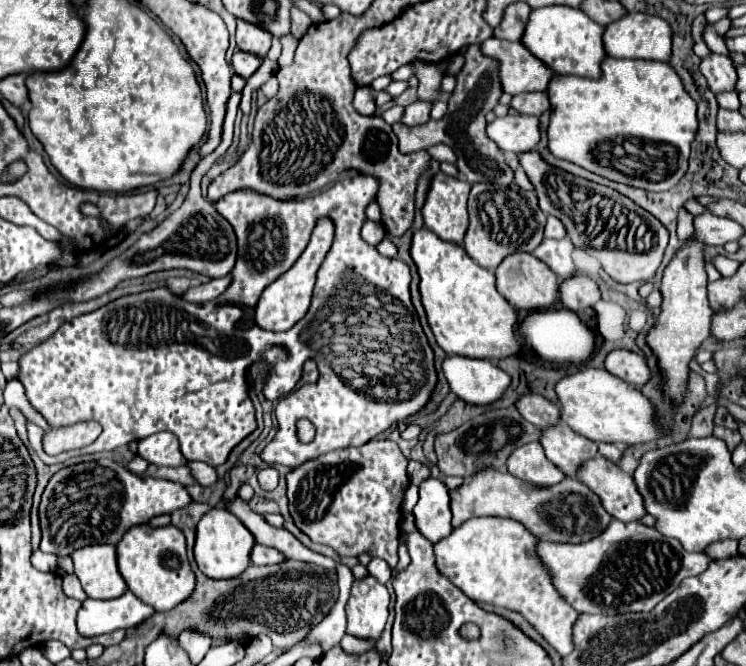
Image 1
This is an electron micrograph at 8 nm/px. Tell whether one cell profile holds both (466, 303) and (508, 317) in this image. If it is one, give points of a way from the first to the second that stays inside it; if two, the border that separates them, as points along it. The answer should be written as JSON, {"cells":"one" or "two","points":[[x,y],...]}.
{"cells":"one","points":[[493,320]]}

